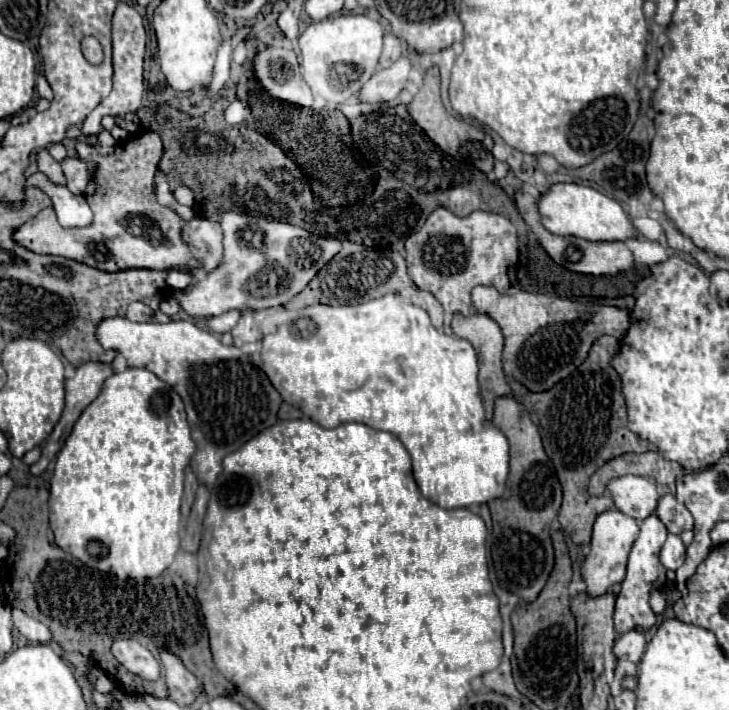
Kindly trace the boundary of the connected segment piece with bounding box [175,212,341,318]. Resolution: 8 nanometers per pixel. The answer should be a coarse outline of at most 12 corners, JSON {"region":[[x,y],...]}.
{"region":[[225,212],[223,264],[189,294],[193,318],[287,304],[337,238]]}

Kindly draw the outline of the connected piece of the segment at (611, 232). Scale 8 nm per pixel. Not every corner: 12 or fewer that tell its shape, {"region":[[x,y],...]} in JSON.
{"region":[[589,186],[541,196],[551,234],[593,242],[637,236],[619,202]]}

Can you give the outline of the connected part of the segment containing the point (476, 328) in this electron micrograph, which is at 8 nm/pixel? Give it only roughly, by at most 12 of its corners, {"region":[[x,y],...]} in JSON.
{"region":[[453,314],[451,328],[479,356],[487,416],[509,396],[501,368],[503,334],[489,314]]}

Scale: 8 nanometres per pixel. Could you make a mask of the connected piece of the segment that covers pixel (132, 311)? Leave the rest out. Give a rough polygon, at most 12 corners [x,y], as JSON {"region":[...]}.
{"region":[[131,302],[127,318],[133,322],[169,322],[159,310]]}

